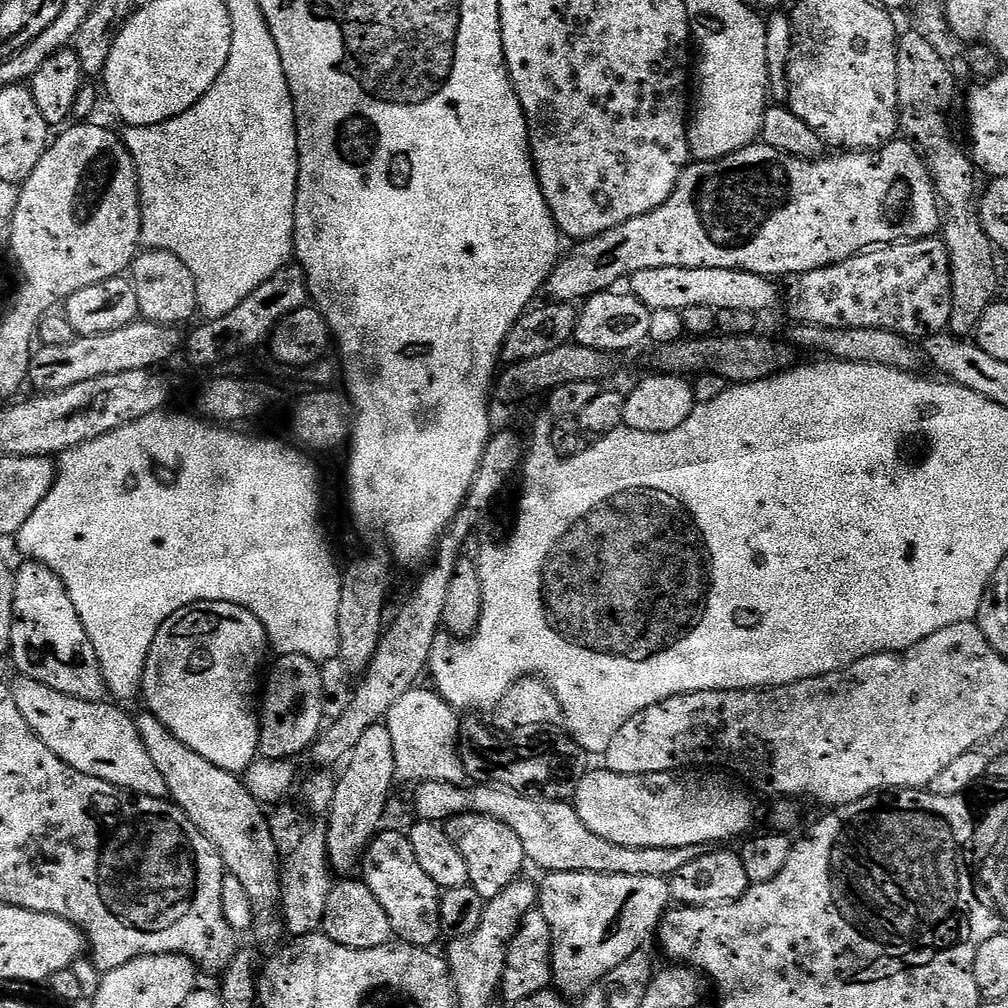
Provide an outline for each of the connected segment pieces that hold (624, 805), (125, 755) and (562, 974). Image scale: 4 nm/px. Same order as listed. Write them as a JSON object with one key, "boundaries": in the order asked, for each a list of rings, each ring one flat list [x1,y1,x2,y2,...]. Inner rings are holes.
{"boundaries":[[[589,770,585,772,582,782,578,786,574,797,574,807,582,822,598,834,598,838,606,838,606,842,616,842,618,846,630,846,631,848,677,848,678,846,698,846,707,844,709,846,720,846,723,840,732,840,740,836,752,824,752,800,743,792,743,787,735,788,732,784,723,784,720,780,711,780,708,776,688,776,692,774,680,774,675,772,655,772,654,774,614,774,607,770]],[[20,676,17,684,11,685,14,702,22,710,22,718,34,730,38,739,54,755,62,758,74,770,102,778,116,788,122,788,138,796,153,796,159,800,168,796,166,778,154,764,154,758,146,750,136,729,136,721,127,716,115,703,99,700,83,700,70,694,62,694,29,676]],[[550,872,543,877,544,881,538,884,538,914,546,920,552,934,552,977,551,979,557,984,560,983,559,991,567,994,569,997,579,997,588,991,597,980,600,980,606,974,610,974,610,970,614,970,614,966,622,966,622,962,626,962,626,958,630,958,630,954,641,951,645,947,644,943,648,940,648,935,653,935,660,921,663,919,664,913,668,911,673,903,672,889,669,881,665,878,648,878,642,874,594,874,593,872]]]}

